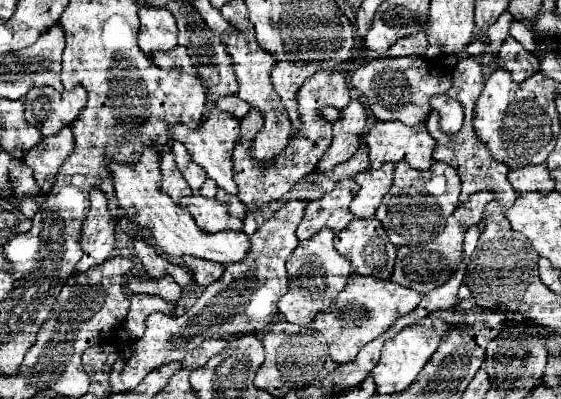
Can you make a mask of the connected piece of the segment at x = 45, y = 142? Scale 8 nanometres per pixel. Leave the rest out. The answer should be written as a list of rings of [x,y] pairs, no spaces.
[[[65,125],[53,137],[43,137],[39,145],[27,151],[25,163],[33,169],[33,179],[41,189],[41,195],[47,195],[53,189],[53,177],[59,173],[61,165],[73,151],[73,133]]]

